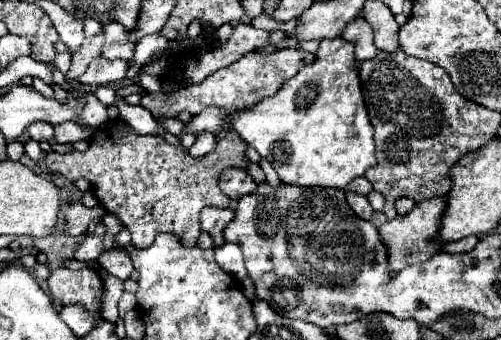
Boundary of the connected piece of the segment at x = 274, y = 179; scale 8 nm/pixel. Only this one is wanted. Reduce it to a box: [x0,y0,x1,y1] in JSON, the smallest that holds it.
[260,159,281,188]

